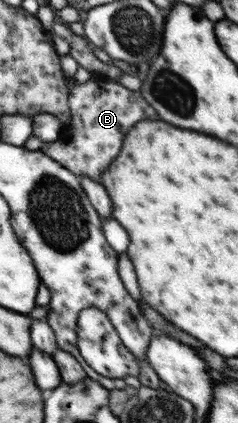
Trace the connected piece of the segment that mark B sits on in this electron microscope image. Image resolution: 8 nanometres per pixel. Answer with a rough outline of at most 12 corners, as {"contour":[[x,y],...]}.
{"contour":[[119,81],[71,82],[71,121],[41,149],[101,182],[139,122],[159,120]]}

